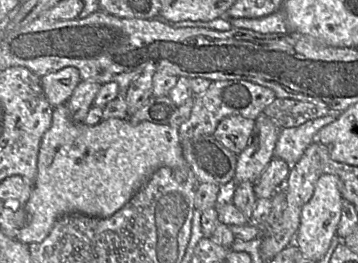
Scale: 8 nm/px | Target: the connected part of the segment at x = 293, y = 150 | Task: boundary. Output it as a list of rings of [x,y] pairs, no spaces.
[[[339,114],[325,115],[296,127],[281,129],[278,134],[274,156],[283,159],[290,169],[302,157],[305,149],[315,141],[315,135],[319,130],[338,117]]]

